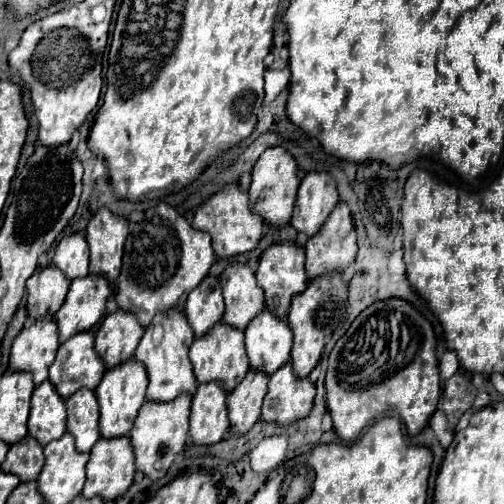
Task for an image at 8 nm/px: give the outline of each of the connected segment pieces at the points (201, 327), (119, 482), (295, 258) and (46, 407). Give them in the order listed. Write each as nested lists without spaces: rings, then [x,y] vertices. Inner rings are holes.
[[[207,275],[187,297],[185,315],[195,335],[205,335],[223,315],[223,293],[217,277]]]
[[[101,437],[87,463],[87,481],[83,495],[87,499],[101,495],[105,501],[115,501],[133,483],[135,475],[135,451],[129,437]]]
[[[293,241],[273,243],[269,245],[257,267],[257,283],[265,291],[265,305],[269,311],[273,311],[279,317],[285,317],[289,311],[289,299],[291,295],[303,291],[307,287],[307,273],[305,273],[305,251],[303,247],[297,247]]]
[[[43,381],[33,391],[29,433],[43,445],[65,433],[65,399],[55,391],[51,381]]]

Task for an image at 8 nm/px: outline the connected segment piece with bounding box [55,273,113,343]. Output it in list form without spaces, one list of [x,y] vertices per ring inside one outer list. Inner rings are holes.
[[[89,273],[71,281],[69,293],[55,313],[59,325],[59,341],[67,341],[71,335],[91,329],[105,315],[105,303],[113,295],[113,285],[103,277]]]

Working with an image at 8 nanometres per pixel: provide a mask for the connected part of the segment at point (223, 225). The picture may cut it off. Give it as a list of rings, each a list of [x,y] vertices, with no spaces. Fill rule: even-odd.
[[[239,181],[229,183],[223,189],[215,191],[211,197],[207,197],[193,213],[193,227],[211,235],[213,251],[217,257],[233,257],[239,253],[253,251],[263,235],[263,219],[261,215],[251,211],[249,193],[241,189]]]

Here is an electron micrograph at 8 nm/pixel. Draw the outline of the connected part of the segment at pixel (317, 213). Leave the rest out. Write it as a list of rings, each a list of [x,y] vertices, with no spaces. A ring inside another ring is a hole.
[[[311,171],[299,185],[291,225],[311,237],[319,231],[335,203],[339,203],[335,179],[327,171]]]

